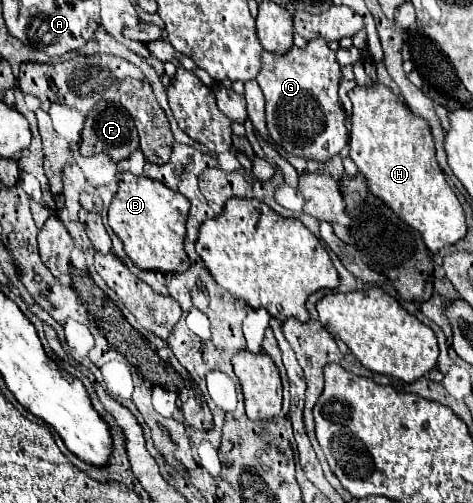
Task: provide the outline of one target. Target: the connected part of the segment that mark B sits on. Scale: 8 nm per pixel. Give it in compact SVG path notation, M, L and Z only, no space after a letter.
M131 173L119 175L119 191L109 205L109 227L123 241L129 259L139 269L161 273L181 273L189 269L189 257L183 249L185 223L189 215L189 201L165 187L161 181L135 177Z

